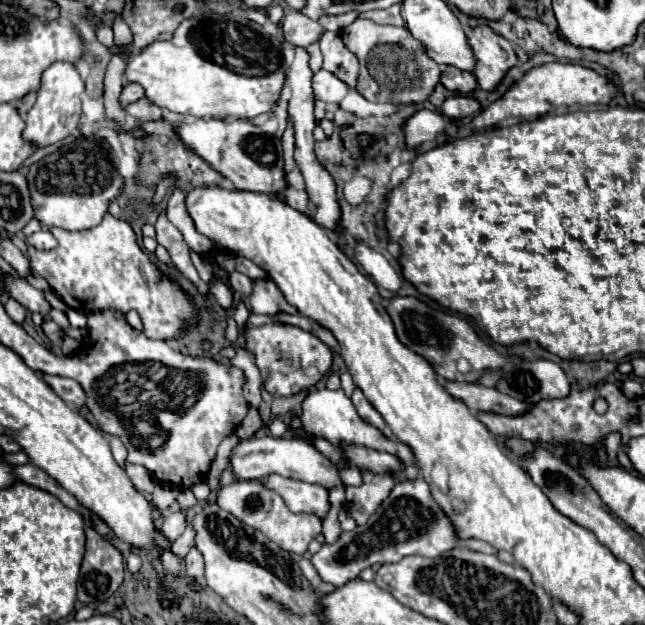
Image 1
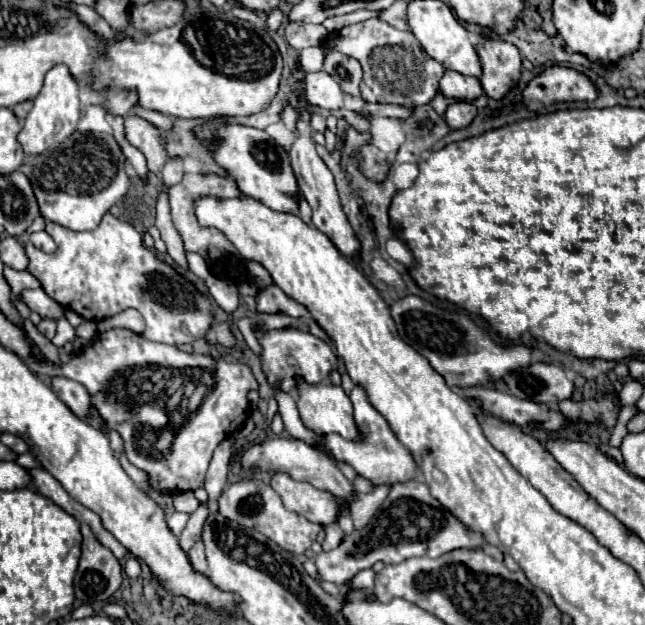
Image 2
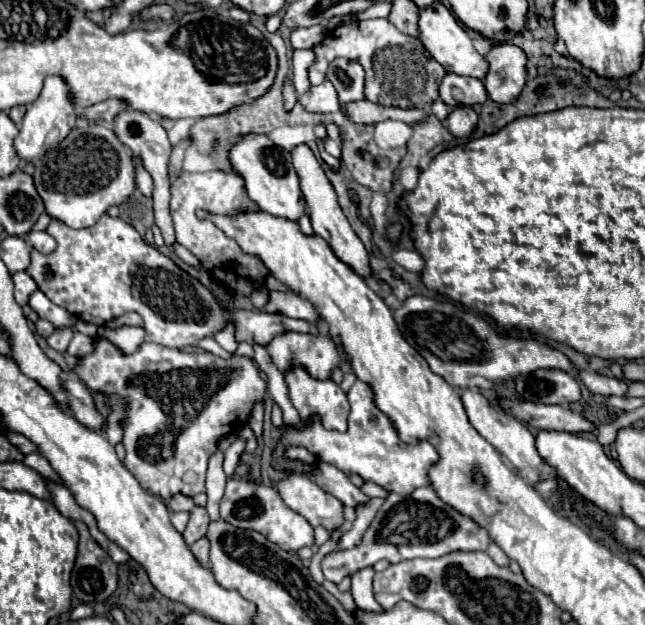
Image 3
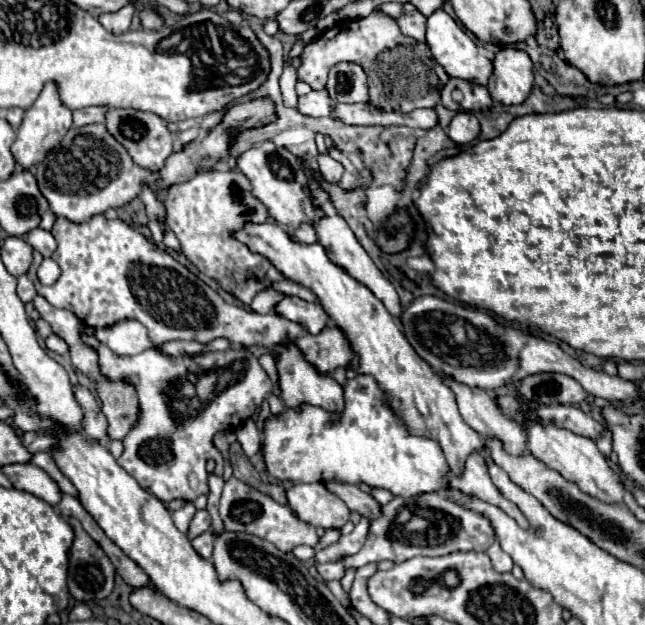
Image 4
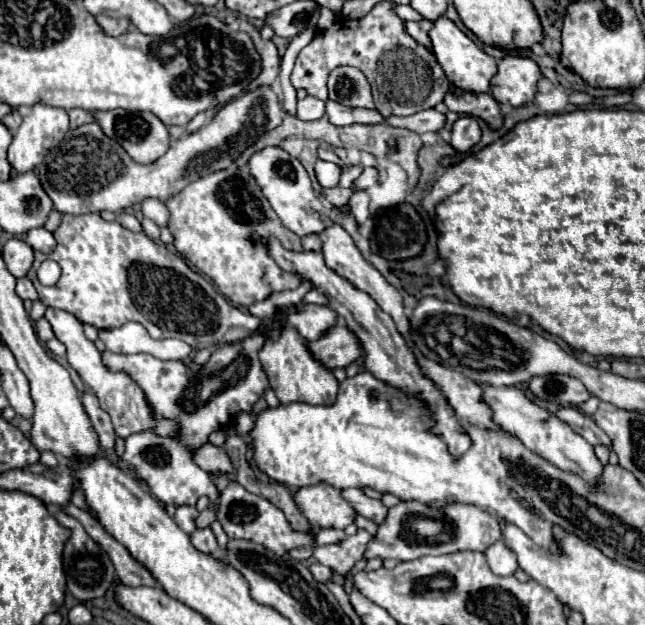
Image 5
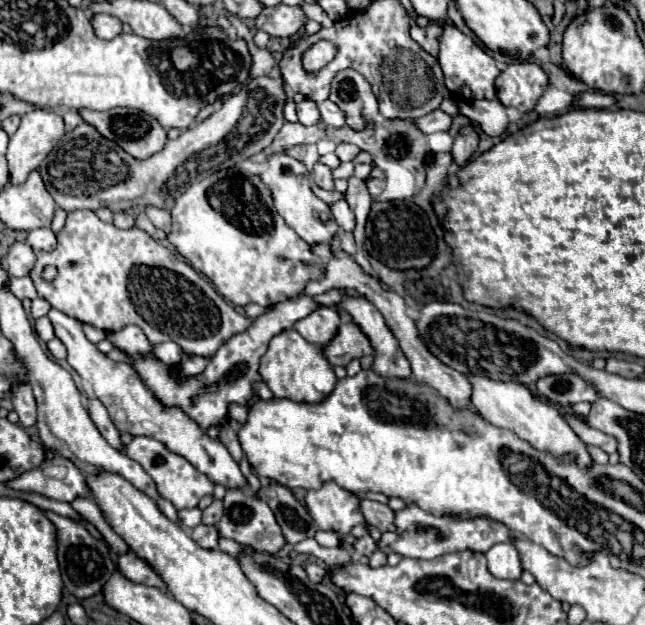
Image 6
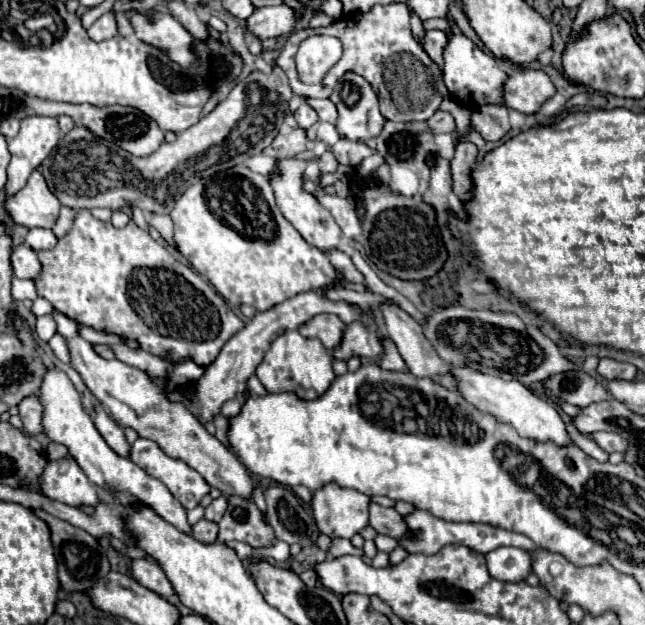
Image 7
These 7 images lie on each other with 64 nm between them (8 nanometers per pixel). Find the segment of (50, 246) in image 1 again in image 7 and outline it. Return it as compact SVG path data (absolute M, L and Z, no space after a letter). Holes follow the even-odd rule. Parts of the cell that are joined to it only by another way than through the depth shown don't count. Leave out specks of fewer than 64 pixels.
M32 228L28 234L26 234L26 244L40 252L40 250L50 250L56 246L56 236L52 230L44 230L44 228Z

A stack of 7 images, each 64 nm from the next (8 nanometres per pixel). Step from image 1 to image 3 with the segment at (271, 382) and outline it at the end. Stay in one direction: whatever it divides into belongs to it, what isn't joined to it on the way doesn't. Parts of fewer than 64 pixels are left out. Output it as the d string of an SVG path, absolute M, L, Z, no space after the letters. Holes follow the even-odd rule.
M286 332L274 338L266 350L278 370L286 372L290 366L304 366L318 380L330 378L332 370L342 362L342 350L334 340L330 344L330 336L324 334Z

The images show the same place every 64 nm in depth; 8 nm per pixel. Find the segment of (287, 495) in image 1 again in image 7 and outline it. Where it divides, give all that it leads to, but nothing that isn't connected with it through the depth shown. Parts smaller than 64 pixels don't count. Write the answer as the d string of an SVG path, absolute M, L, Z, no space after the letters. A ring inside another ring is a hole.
M326 484L312 494L318 530L330 538L352 538L368 526L370 496L338 484Z

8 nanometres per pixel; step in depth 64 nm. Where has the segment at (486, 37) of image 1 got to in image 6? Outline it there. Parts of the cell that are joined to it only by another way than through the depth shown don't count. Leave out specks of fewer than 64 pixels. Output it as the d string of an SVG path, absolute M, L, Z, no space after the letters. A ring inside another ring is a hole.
M532 62L510 64L496 80L498 100L504 106L514 106L520 112L534 110L538 98L548 90L546 72Z

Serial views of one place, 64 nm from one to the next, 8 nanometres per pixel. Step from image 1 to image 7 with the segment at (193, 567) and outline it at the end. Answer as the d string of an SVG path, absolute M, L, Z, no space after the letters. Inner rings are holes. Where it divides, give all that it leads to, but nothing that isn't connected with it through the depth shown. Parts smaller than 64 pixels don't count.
M200 520L192 526L192 536L204 544L210 544L210 542L216 542L218 538L218 524L216 522L210 522L210 520Z

